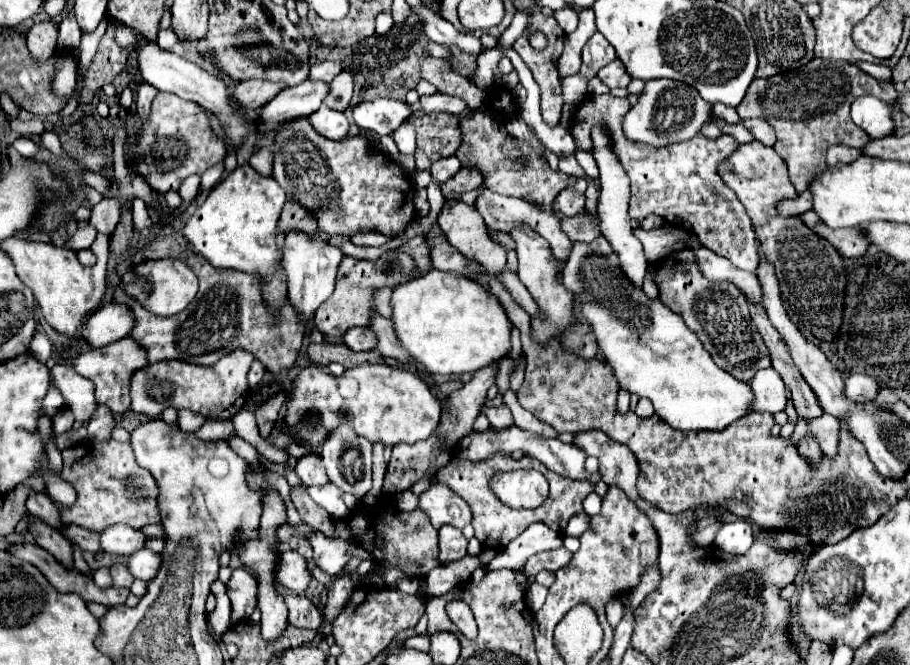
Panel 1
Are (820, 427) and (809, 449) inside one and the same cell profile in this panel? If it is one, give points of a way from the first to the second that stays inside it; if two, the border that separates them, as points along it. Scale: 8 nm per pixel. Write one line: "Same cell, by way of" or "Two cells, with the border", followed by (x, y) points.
Two cells, with the border (797, 443), (798, 440), (800, 440), (800, 438), (803, 437), (816, 437), (817, 443), (820, 445), (823, 455)

